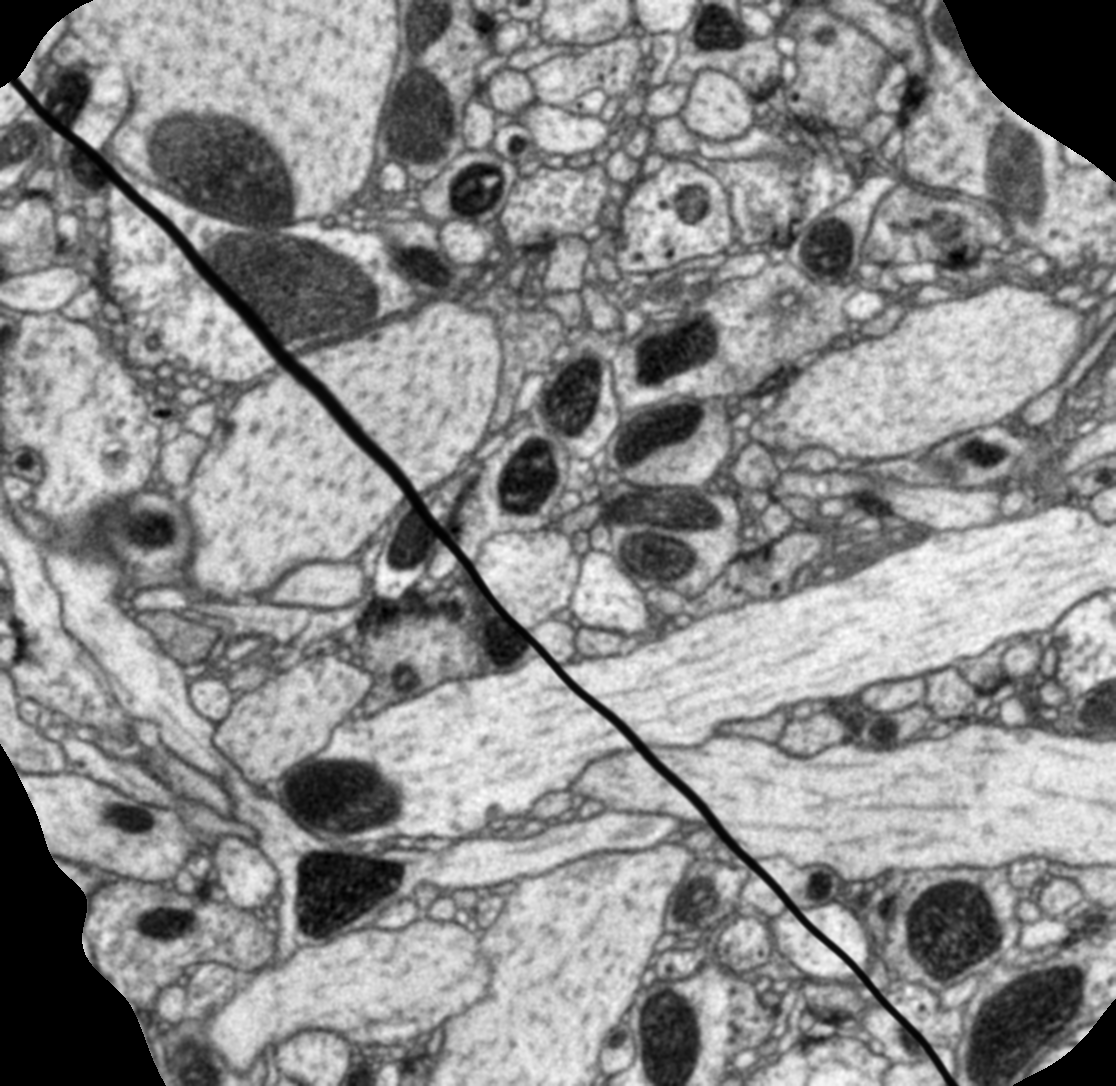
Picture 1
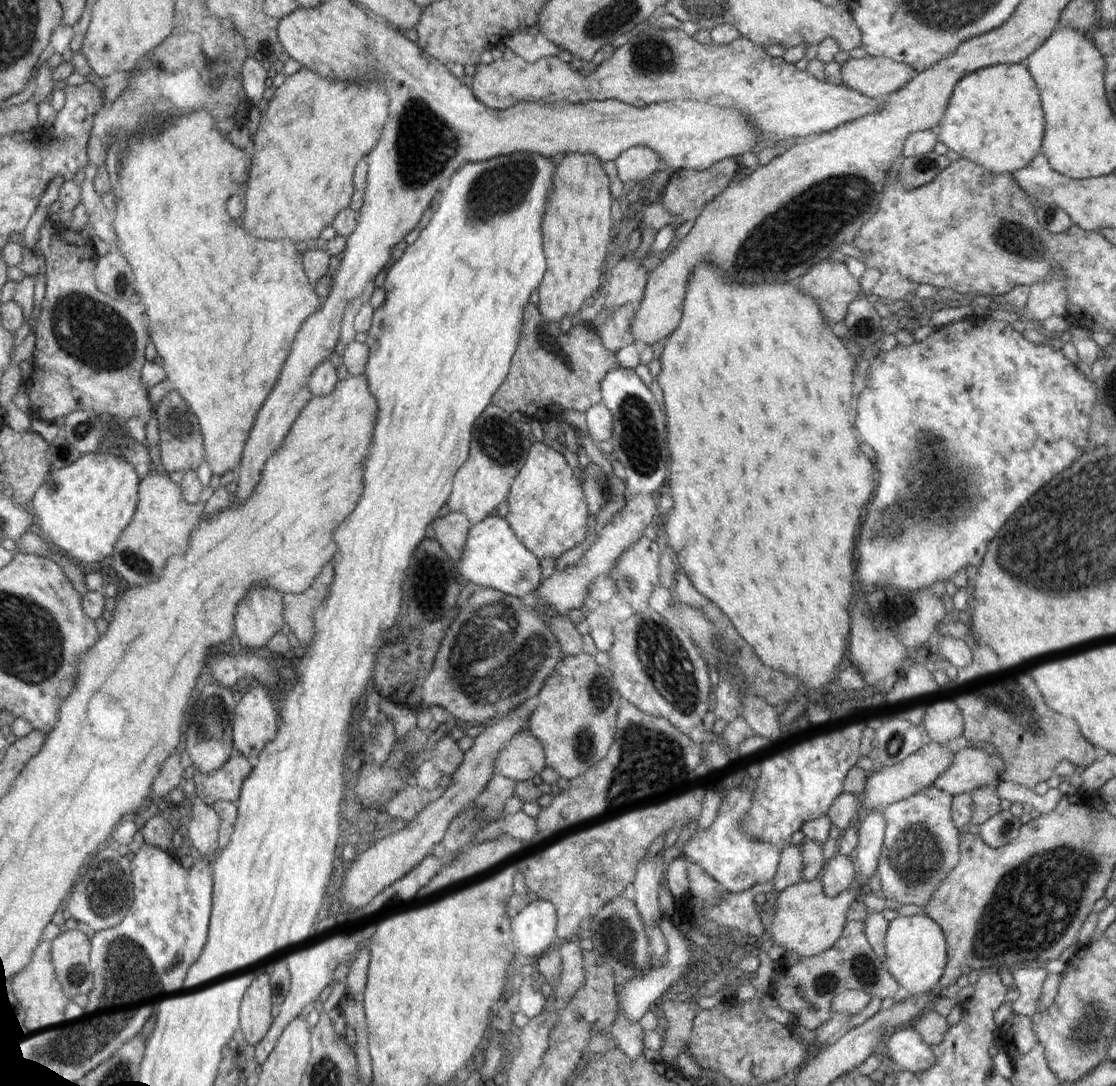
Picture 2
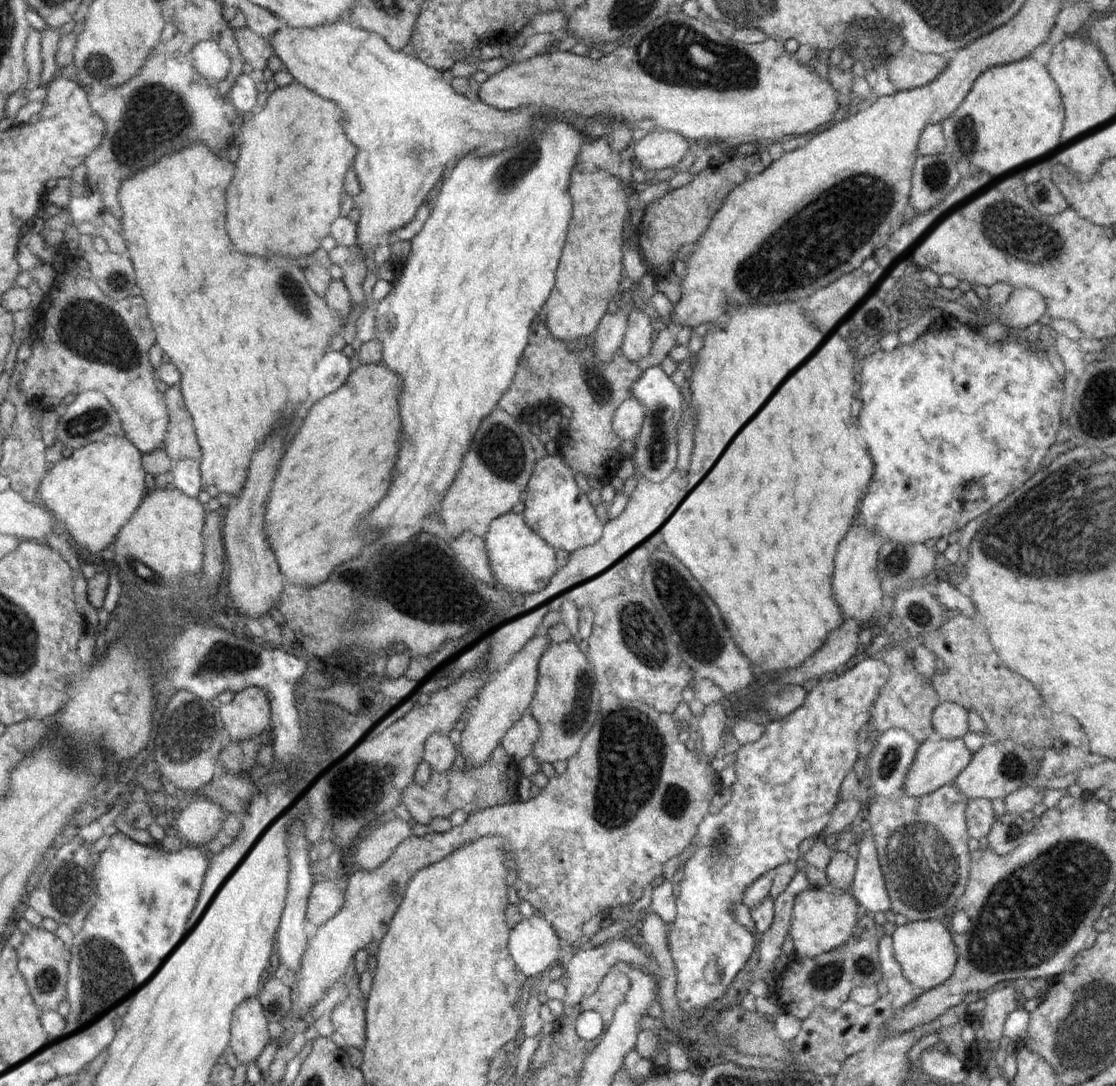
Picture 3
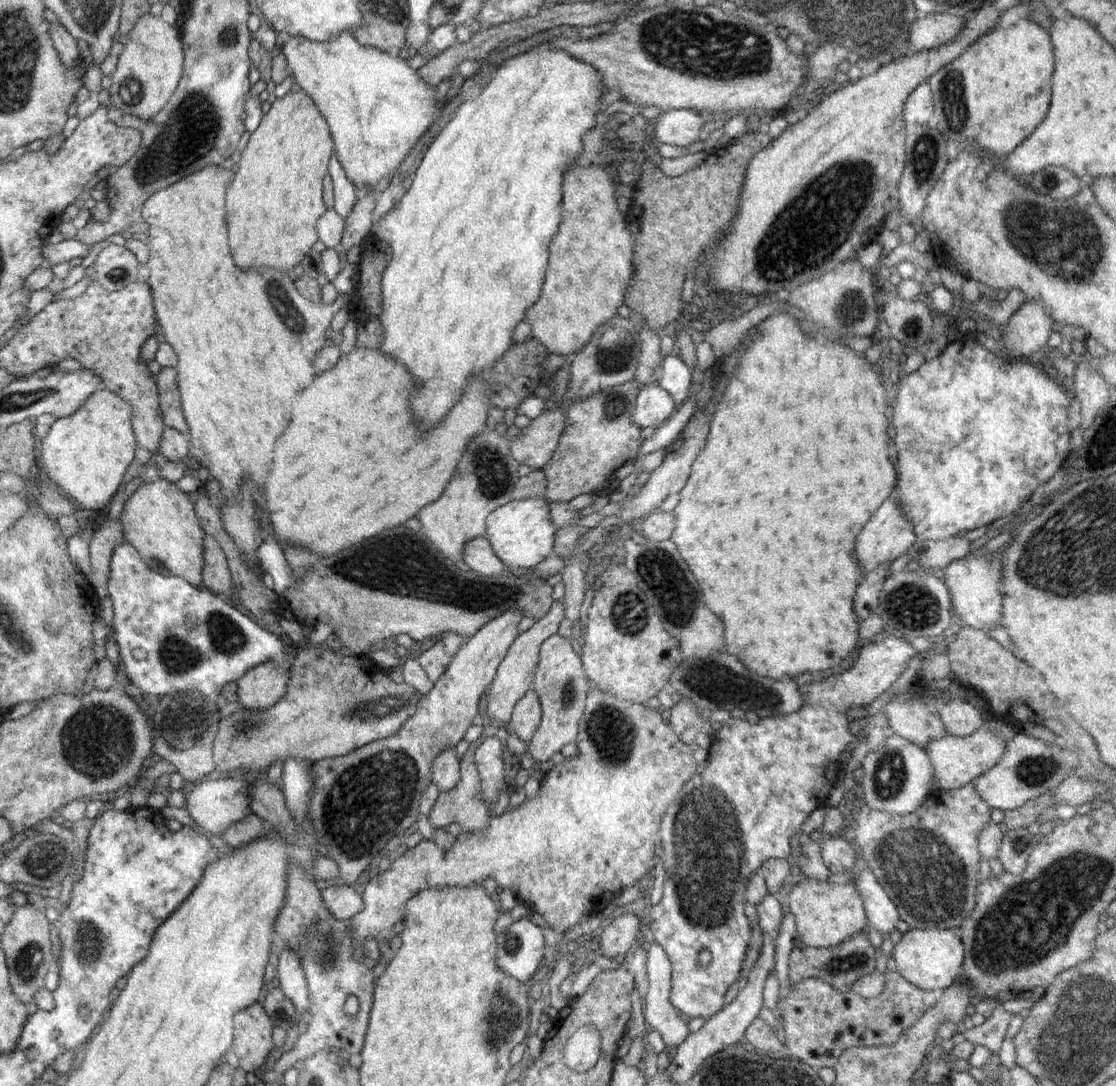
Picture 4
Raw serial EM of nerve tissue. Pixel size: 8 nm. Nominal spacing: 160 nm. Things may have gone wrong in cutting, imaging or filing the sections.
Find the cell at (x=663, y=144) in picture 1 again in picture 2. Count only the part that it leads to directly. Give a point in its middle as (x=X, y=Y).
(x=791, y=871)

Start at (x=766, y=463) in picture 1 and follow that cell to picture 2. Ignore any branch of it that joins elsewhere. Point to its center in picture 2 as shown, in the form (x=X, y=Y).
(x=523, y=759)

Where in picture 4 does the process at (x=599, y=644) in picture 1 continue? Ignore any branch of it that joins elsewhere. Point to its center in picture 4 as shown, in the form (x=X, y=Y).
(x=480, y=556)

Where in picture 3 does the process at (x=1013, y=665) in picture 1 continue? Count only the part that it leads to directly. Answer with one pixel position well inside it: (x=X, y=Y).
(x=200, y=822)

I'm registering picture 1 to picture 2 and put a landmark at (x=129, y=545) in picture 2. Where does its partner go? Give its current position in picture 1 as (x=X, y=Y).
(x=811, y=897)

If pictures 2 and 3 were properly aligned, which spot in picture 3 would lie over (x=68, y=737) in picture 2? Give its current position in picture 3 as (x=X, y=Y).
(x=51, y=737)

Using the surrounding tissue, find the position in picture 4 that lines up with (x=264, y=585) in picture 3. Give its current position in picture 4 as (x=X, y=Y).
(x=264, y=572)

